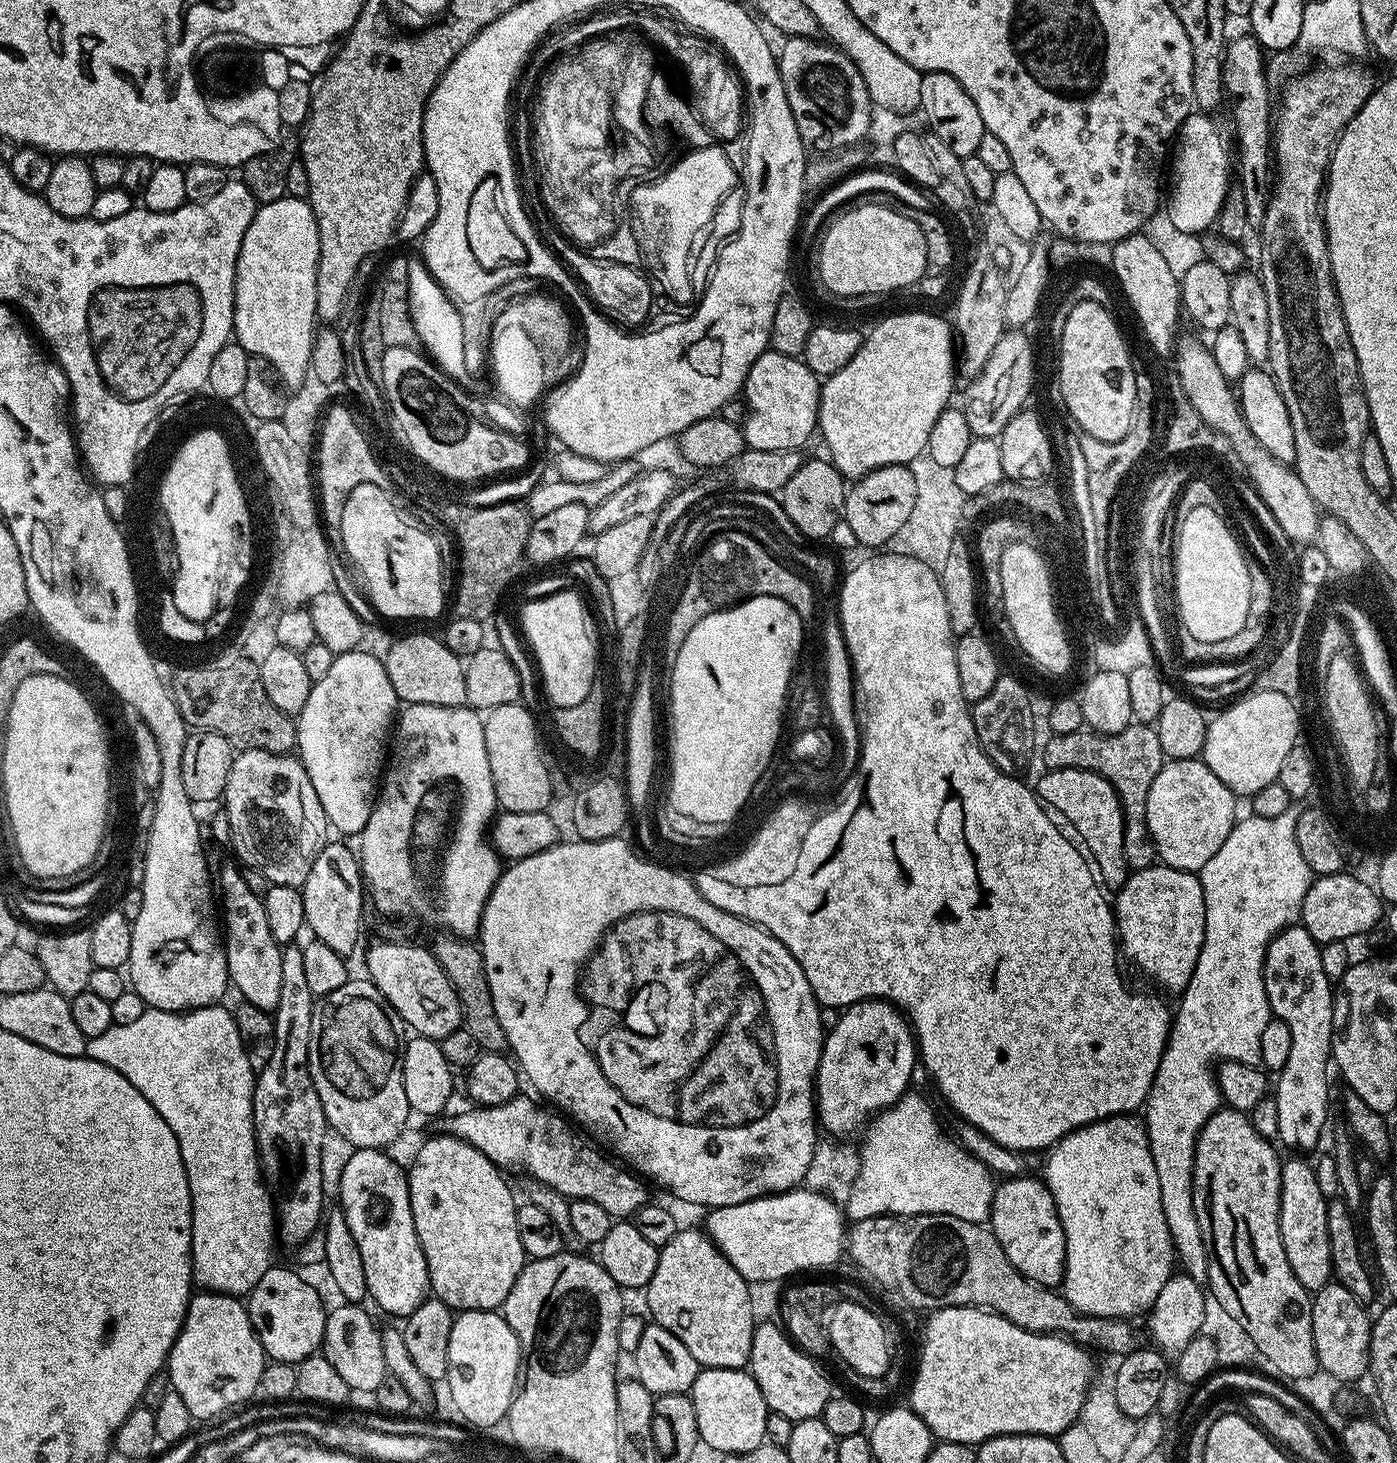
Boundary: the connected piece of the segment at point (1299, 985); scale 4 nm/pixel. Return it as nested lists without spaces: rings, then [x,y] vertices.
[[[1297,922],[1295,924],[1290,925],[1288,928],[1283,928],[1280,933],[1278,933],[1272,941],[1270,941],[1268,949],[1266,950],[1266,958],[1264,959],[1264,985],[1266,986],[1266,998],[1268,999],[1268,1007],[1270,1009],[1271,1015],[1275,1017],[1277,1020],[1281,1020],[1282,1022],[1286,1022],[1286,1026],[1290,1026],[1290,1038],[1293,1040],[1292,1045],[1290,1045],[1290,1055],[1286,1058],[1286,1066],[1282,1066],[1282,1070],[1275,1077],[1274,1080],[1274,1092],[1276,1088],[1276,1093],[1274,1093],[1274,1099],[1276,1101],[1276,1105],[1278,1106],[1278,1140],[1281,1145],[1285,1144],[1288,1148],[1297,1148],[1297,1153],[1300,1154],[1308,1154],[1304,1152],[1308,1152],[1312,1147],[1315,1146],[1316,1143],[1320,1140],[1320,1135],[1324,1132],[1324,1123],[1328,1120],[1328,1064],[1330,1068],[1330,1061],[1332,1060],[1332,1046],[1334,1043],[1334,1031],[1332,1032],[1332,988],[1334,988],[1333,981],[1330,981],[1326,978],[1326,970],[1322,970],[1322,954],[1320,953],[1321,945],[1317,944],[1316,940],[1309,934],[1307,930],[1304,929],[1304,925]]]

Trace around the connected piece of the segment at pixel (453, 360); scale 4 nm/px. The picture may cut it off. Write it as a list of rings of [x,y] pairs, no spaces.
[[[409,257],[410,310],[414,326],[418,331],[421,345],[437,367],[443,369],[461,388],[468,390],[473,386],[475,375],[468,372],[464,362],[464,336],[459,307],[435,279],[421,257]]]

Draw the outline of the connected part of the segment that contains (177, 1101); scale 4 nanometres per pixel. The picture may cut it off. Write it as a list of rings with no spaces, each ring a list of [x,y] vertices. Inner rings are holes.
[[[224,1006],[196,1008],[192,1012],[167,1012],[157,1008],[148,1008],[142,1014],[142,1018],[130,1022],[130,1026],[112,1024],[110,1030],[106,1030],[106,1034],[88,1037],[86,1055],[94,1062],[102,1062],[106,1066],[118,1070],[118,1074],[122,1074],[122,1078],[126,1078],[126,1082],[130,1082],[130,1086],[134,1086],[138,1090],[138,1094],[142,1094],[142,1098],[146,1098],[146,1102],[150,1102],[150,1106],[154,1106],[154,1110],[158,1110],[158,1114],[162,1114],[162,1118],[166,1118],[166,1126],[170,1126],[170,1130],[174,1130],[174,1138],[178,1138],[192,1199],[193,1281],[201,1289],[209,1292],[221,1292],[237,1298],[247,1297],[248,1293],[254,1290],[254,1286],[258,1286],[262,1274],[266,1274],[266,1270],[270,1270],[274,1266],[275,1260],[272,1259],[276,1256],[276,1248],[278,1249],[278,1217],[274,1211],[274,1197],[262,1175],[260,1157],[256,1155],[256,1131],[252,1117],[252,1095],[256,1085],[256,1076],[250,1066],[250,1058],[242,1046],[242,1038],[238,1034],[235,1015],[229,1009],[227,1012]]]

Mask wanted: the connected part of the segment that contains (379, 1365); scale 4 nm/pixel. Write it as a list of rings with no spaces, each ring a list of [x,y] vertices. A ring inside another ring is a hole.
[[[347,1302],[337,1303],[337,1308],[324,1317],[324,1342],[322,1354],[338,1370],[338,1374],[346,1382],[346,1386],[353,1393],[375,1393],[378,1382],[382,1382],[386,1375],[384,1359],[382,1358],[381,1329],[376,1328],[370,1313],[360,1304]]]

